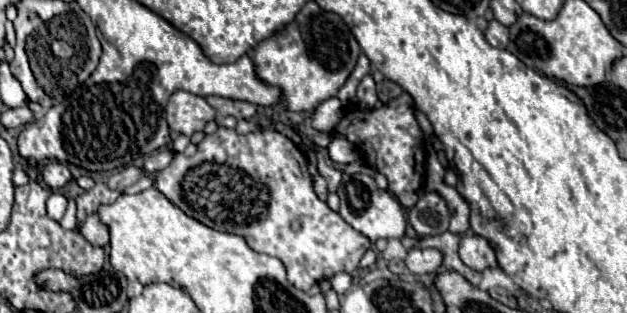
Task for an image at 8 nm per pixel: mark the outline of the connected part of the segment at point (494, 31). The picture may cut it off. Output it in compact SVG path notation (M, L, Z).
M491 20L491 22L489 22L489 28L485 30L485 38L487 38L487 42L489 42L491 46L495 46L495 48L505 48L507 42L509 42L509 28L503 26L503 24L497 22L497 20Z

